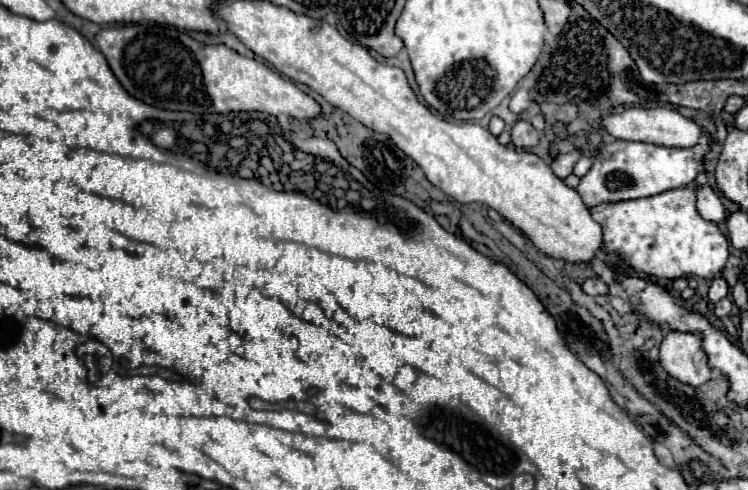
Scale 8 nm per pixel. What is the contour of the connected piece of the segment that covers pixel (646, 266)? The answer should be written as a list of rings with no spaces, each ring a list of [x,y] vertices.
[[[691,186],[673,188],[649,198],[601,204],[591,214],[603,226],[605,250],[619,254],[629,268],[643,272],[653,282],[689,276],[715,278],[729,256],[729,242],[719,224],[703,220],[697,212]]]

